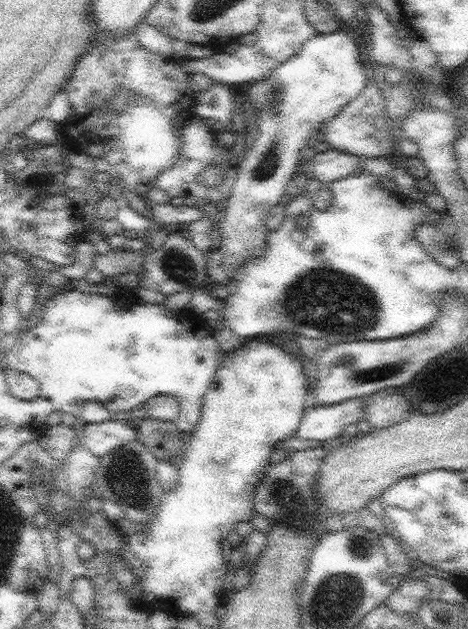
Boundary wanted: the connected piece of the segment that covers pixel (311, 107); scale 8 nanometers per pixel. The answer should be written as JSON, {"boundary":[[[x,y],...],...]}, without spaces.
{"boundary":[[[340,29],[327,34],[318,33],[312,39],[310,39],[310,41],[307,41],[304,44],[304,49],[302,49],[298,55],[291,57],[286,63],[283,63],[278,69],[274,70],[270,77],[264,78],[258,82],[254,82],[248,91],[244,93],[244,95],[248,95],[248,99],[254,103],[254,109],[256,109],[258,115],[257,123],[260,130],[258,131],[259,135],[258,139],[256,139],[256,143],[254,143],[254,147],[252,147],[250,150],[247,150],[245,158],[241,160],[237,180],[232,188],[232,195],[223,205],[225,214],[218,223],[219,233],[222,237],[222,240],[219,248],[215,248],[207,258],[206,282],[210,282],[210,285],[214,285],[214,287],[216,287],[216,285],[233,286],[234,274],[239,270],[239,267],[242,267],[243,263],[247,261],[247,259],[251,259],[251,257],[260,257],[261,255],[264,255],[267,235],[270,233],[270,230],[267,226],[268,214],[273,207],[276,207],[276,204],[280,203],[280,199],[282,199],[282,197],[284,197],[284,195],[290,191],[290,184],[288,182],[295,176],[297,165],[301,162],[302,156],[300,155],[300,151],[308,147],[309,139],[319,133],[320,126],[323,123],[330,121],[347,103],[350,103],[352,99],[354,99],[357,95],[360,95],[360,92],[366,87],[369,78],[368,71],[364,69],[364,61],[366,61],[366,58],[360,51],[360,45],[358,45],[356,39],[352,37],[352,33],[347,33]]]}

